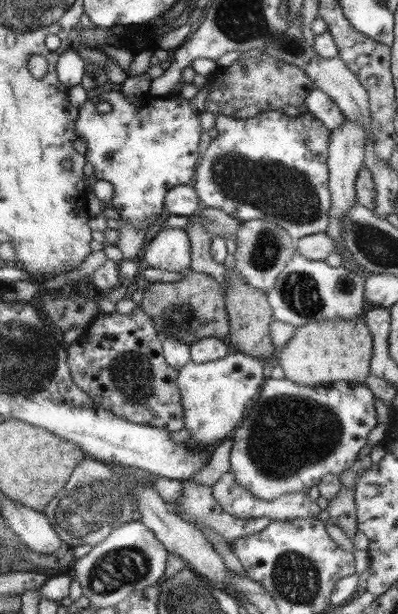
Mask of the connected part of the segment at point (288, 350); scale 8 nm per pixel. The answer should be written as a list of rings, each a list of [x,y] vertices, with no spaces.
[[[364,317],[352,320],[341,318],[319,320],[297,326],[292,336],[278,353],[278,365],[285,378],[305,386],[330,386],[339,381],[364,384],[369,376],[372,356],[372,335]]]

